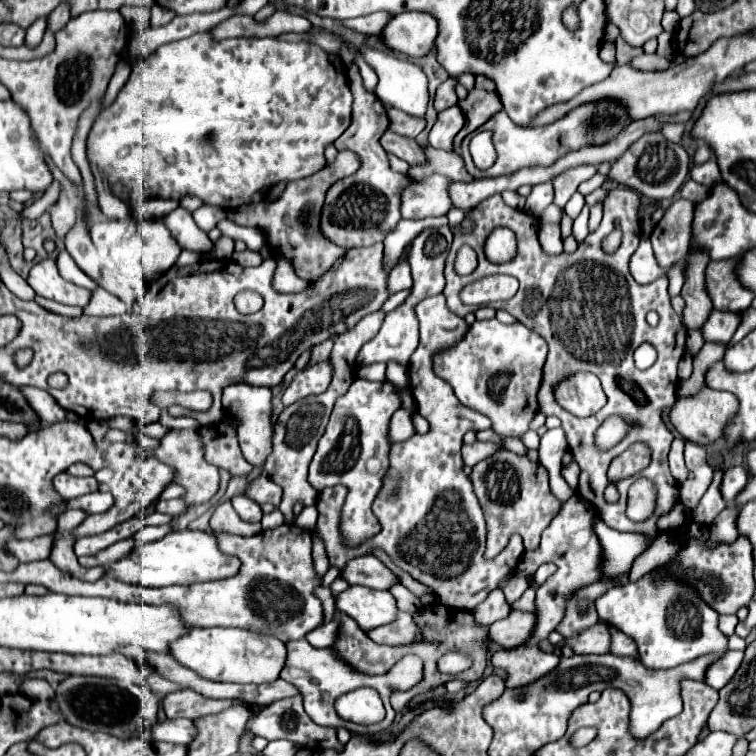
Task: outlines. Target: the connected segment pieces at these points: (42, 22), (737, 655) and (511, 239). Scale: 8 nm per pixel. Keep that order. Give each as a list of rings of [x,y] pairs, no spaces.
[[[42,17],[42,19],[36,19],[34,25],[28,27],[28,31],[26,31],[26,45],[28,47],[36,47],[42,41],[42,35],[46,31],[46,23],[48,21]]]
[[[726,651],[714,665],[710,665],[710,669],[706,671],[706,683],[714,689],[722,689],[724,685],[728,685],[730,677],[734,677],[734,673],[738,671],[738,665],[742,665],[744,651]]]
[[[506,227],[494,229],[486,239],[484,252],[492,263],[512,261],[518,253],[518,241],[516,241],[514,231],[510,231]]]

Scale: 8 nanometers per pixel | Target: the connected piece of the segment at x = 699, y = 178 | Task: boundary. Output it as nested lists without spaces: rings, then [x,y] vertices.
[[[712,159],[712,161],[706,161],[702,165],[694,165],[692,171],[690,171],[690,177],[696,181],[696,183],[702,183],[706,187],[714,187],[718,181],[722,181],[722,175],[720,175],[720,169],[718,169],[718,163]]]

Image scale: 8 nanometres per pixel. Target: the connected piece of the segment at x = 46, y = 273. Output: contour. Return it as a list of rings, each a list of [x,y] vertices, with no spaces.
[[[48,257],[40,263],[36,263],[30,269],[28,283],[36,291],[36,295],[64,303],[64,305],[76,305],[76,307],[86,307],[90,301],[90,291],[82,289],[74,283],[68,283],[56,265],[56,259]]]

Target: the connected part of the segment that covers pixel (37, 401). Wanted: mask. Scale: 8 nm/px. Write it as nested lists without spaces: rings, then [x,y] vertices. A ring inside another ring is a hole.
[[[22,387],[22,393],[26,395],[26,399],[30,401],[30,405],[34,405],[32,409],[36,409],[36,413],[40,413],[40,417],[44,417],[44,421],[48,423],[56,423],[56,421],[64,421],[64,419],[74,419],[76,415],[62,409],[54,397],[42,389],[36,387]]]

